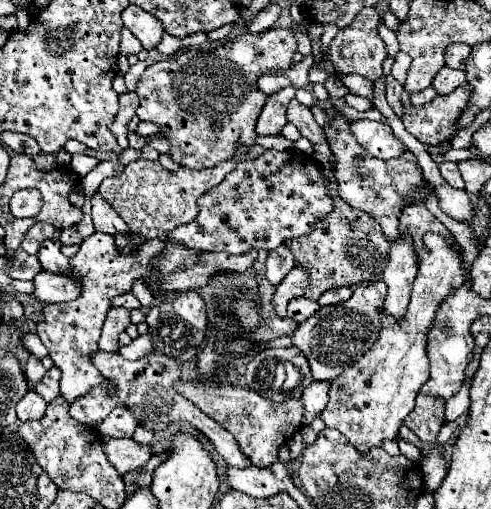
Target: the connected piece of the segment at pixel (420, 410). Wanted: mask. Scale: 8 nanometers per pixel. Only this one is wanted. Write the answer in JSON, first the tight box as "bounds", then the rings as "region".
{"bounds":[405,396,445,444],"region":[[[417,396],[413,412],[405,418],[405,426],[409,426],[425,444],[435,444],[439,428],[445,424],[445,406],[443,400],[435,400],[431,396]]]}

